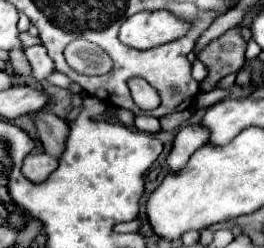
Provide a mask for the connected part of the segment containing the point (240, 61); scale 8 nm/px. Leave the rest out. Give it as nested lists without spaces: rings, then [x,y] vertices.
[[[240,26],[230,28],[220,38],[212,40],[198,52],[198,60],[208,68],[208,76],[200,82],[202,92],[210,92],[218,80],[238,72],[244,66],[246,42],[240,34]]]

